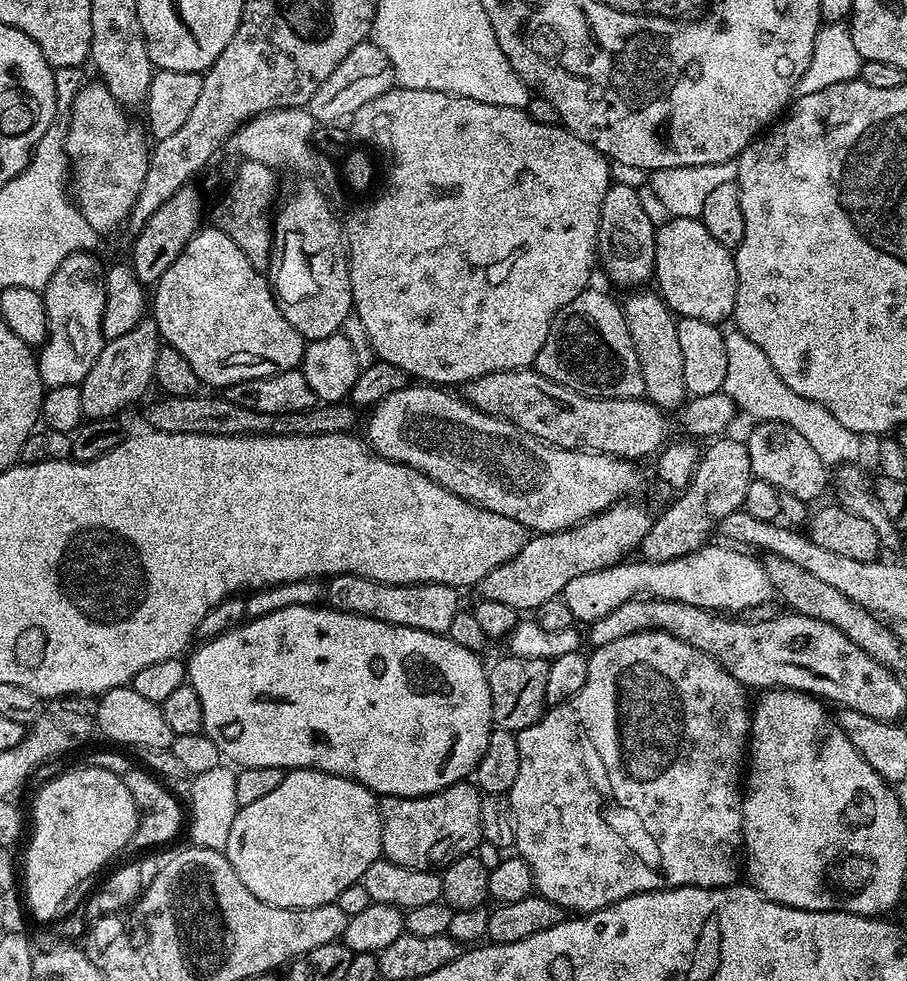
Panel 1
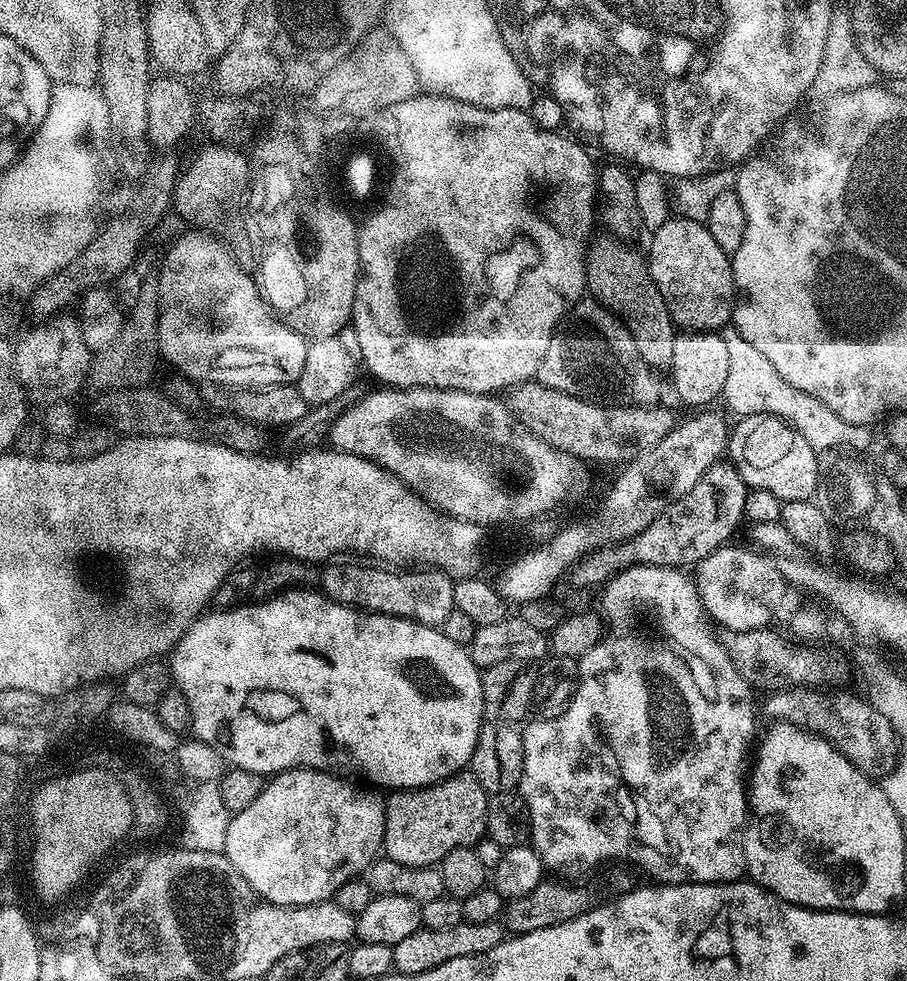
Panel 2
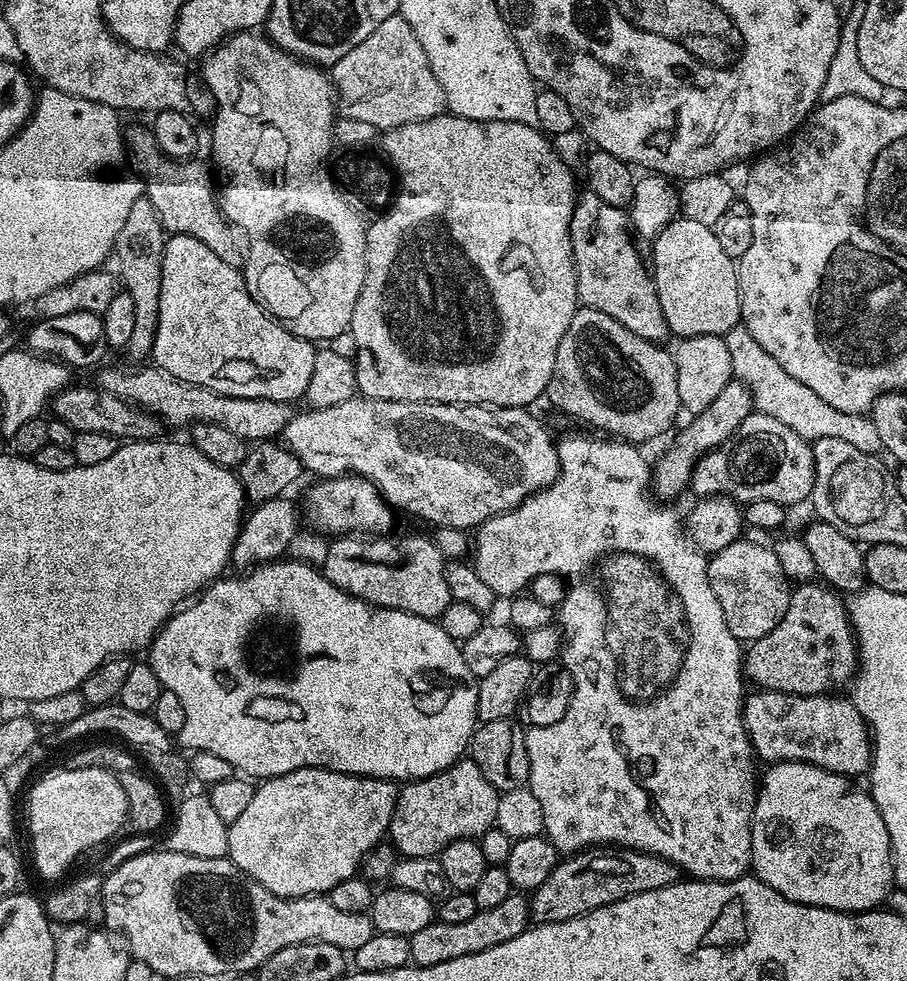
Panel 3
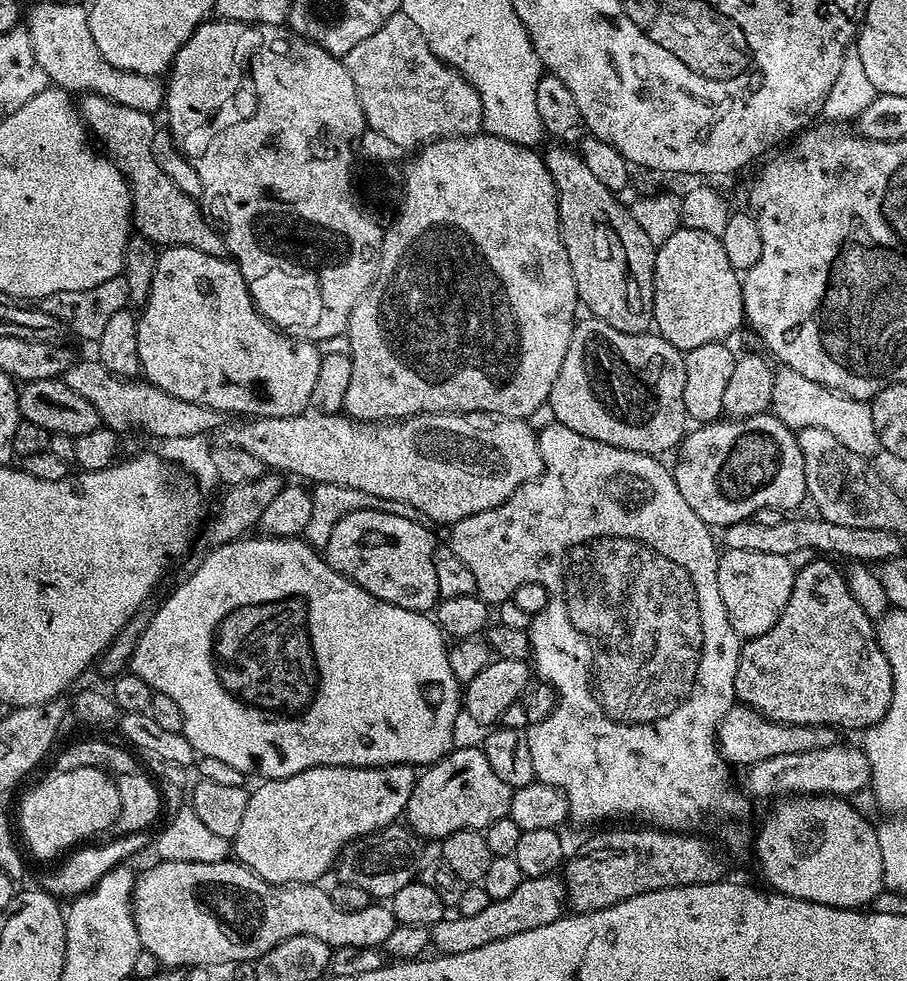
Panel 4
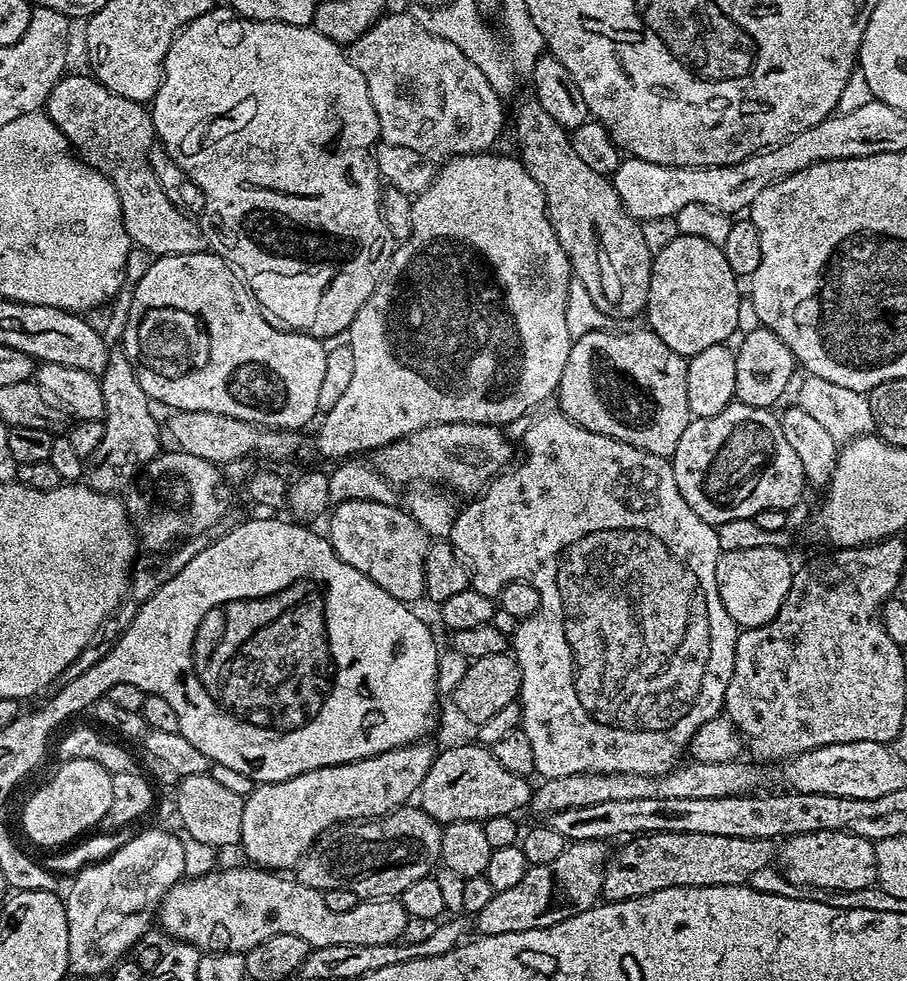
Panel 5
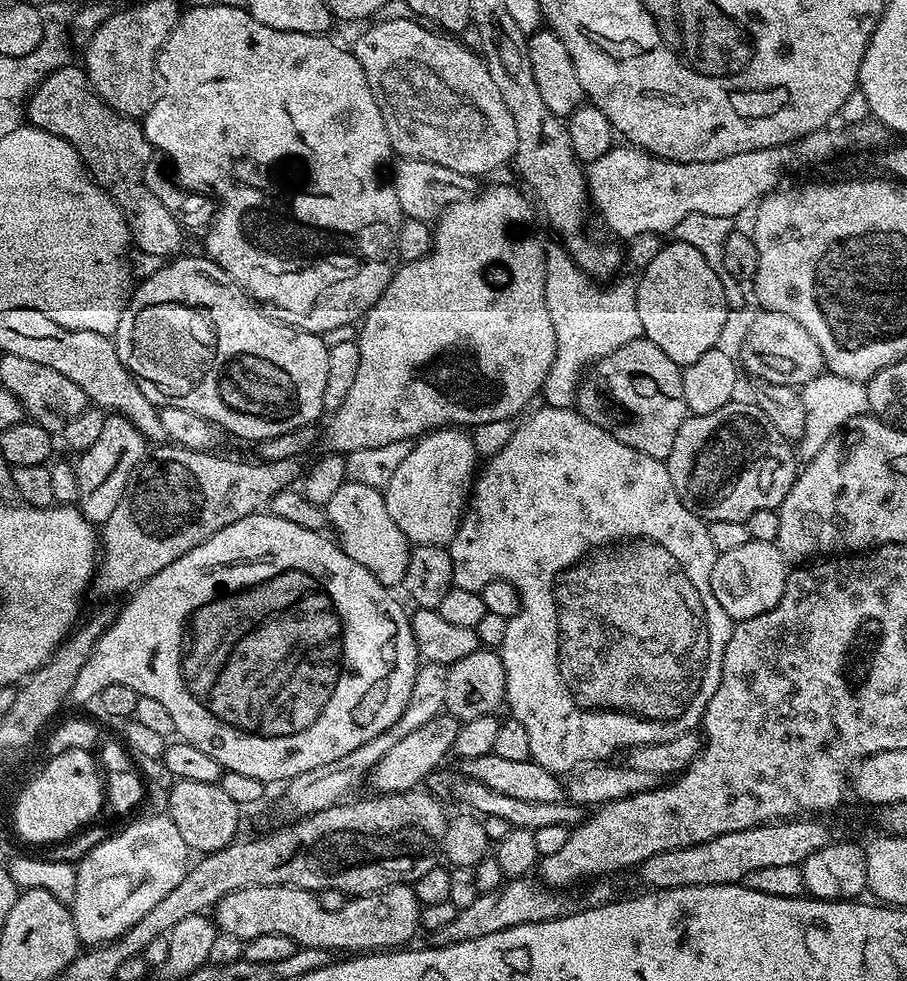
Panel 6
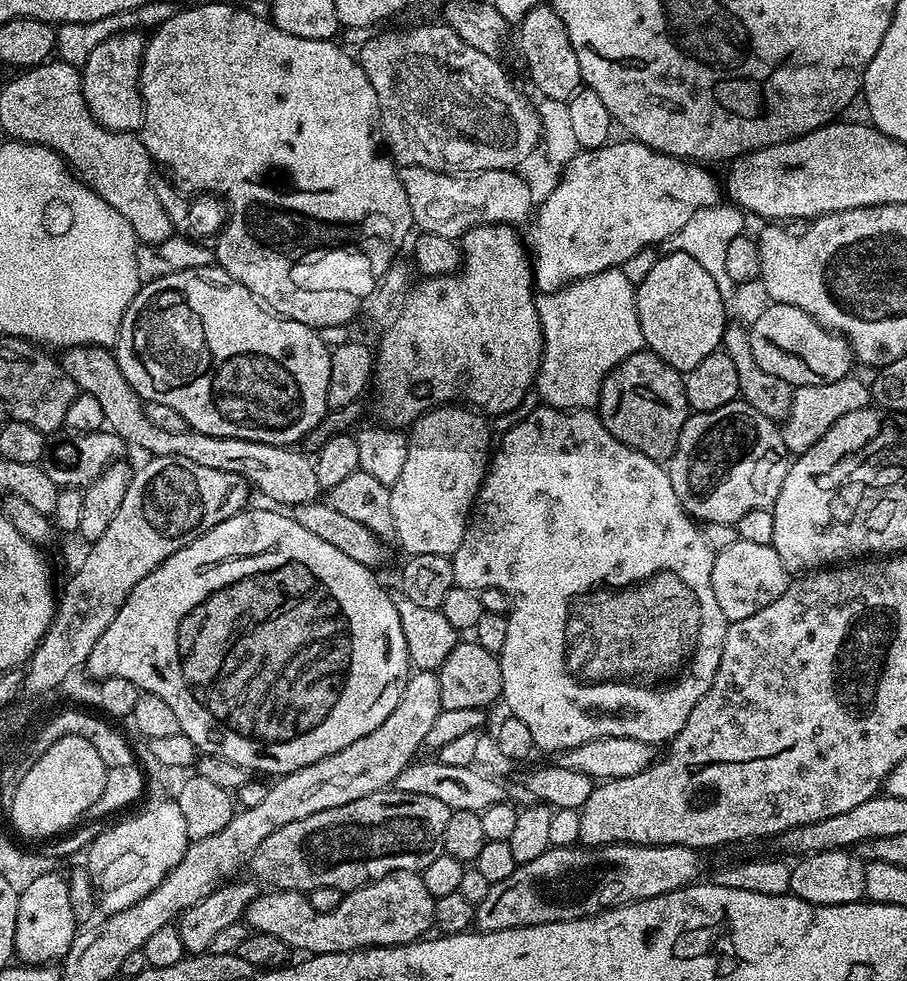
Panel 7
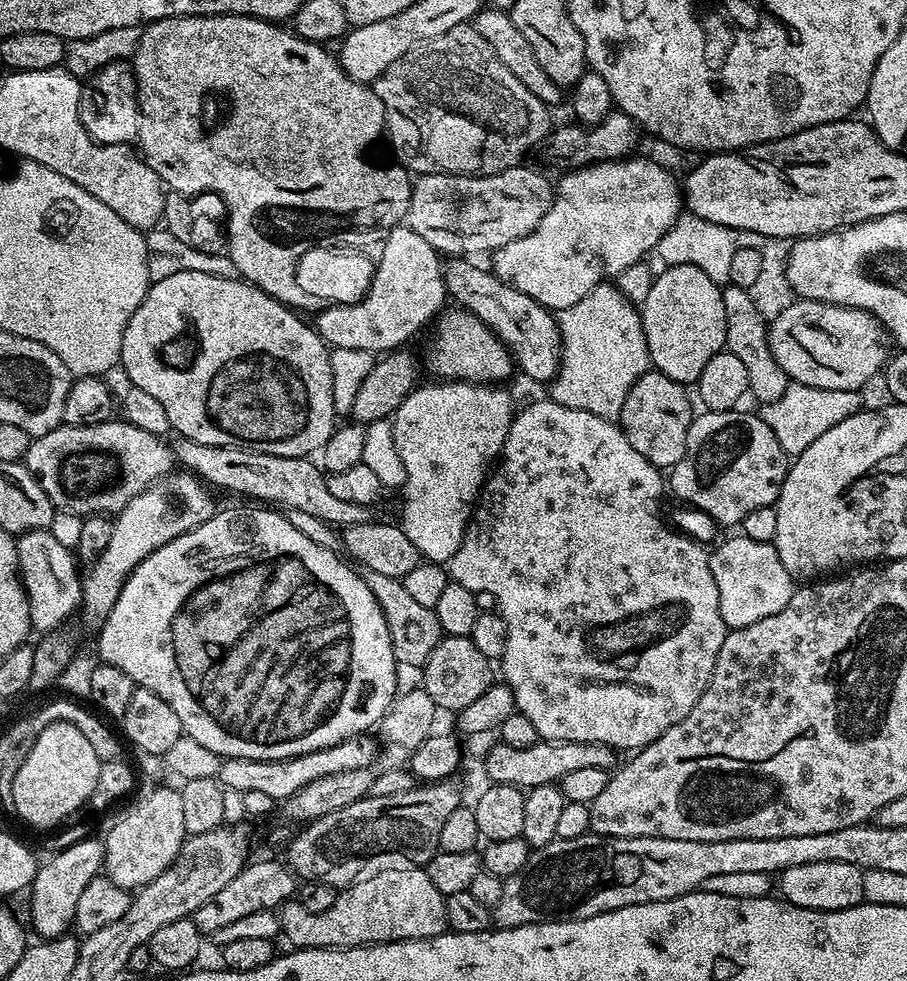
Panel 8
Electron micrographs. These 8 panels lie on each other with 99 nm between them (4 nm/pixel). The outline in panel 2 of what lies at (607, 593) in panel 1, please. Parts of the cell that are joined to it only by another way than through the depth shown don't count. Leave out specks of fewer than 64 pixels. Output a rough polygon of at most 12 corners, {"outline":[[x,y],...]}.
{"outline":[[714,550],[694,568],[721,629],[769,627],[790,585],[771,555]]}

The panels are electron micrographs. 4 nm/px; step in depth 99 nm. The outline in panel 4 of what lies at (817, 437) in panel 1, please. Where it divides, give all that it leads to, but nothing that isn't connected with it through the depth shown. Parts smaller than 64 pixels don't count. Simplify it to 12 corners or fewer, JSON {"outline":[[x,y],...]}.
{"outline":[[772,373],[771,415],[834,434],[865,458],[881,451],[872,405]]}

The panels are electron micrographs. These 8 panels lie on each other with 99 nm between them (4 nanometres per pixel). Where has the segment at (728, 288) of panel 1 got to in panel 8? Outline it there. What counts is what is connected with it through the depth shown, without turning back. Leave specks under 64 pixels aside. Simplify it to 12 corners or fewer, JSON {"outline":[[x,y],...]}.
{"outline":[[665,267],[639,305],[651,367],[695,385],[726,348],[721,285]]}

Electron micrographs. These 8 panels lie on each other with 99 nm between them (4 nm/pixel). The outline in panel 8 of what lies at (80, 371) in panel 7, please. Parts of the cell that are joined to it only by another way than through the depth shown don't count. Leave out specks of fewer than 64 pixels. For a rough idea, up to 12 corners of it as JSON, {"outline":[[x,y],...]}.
{"outline":[[206,446],[174,456],[213,489],[303,510],[343,530],[370,520],[311,459]]}

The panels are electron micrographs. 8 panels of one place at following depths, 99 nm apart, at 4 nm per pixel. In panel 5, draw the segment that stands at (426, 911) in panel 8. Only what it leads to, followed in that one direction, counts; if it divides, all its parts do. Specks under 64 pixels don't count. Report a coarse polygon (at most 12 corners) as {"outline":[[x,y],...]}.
{"outline":[[259,866],[182,878],[158,924],[201,953],[394,942],[409,914]]}

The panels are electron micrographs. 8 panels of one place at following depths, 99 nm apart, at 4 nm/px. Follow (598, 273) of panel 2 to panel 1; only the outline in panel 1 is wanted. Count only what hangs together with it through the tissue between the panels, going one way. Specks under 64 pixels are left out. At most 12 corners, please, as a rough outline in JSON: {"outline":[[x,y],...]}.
{"outline":[[655,291],[622,300],[644,396],[686,399],[677,317]]}

